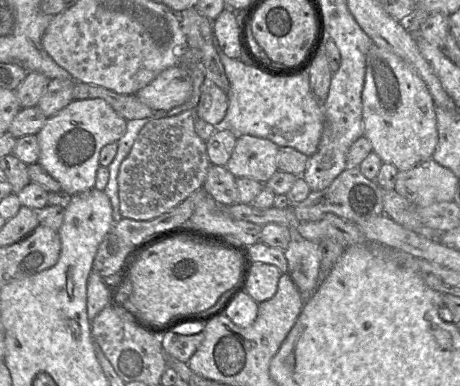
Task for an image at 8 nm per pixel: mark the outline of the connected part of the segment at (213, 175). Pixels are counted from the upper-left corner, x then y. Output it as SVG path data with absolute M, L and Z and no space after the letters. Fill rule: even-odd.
M225 166L209 167L203 189L221 206L241 204L236 177Z

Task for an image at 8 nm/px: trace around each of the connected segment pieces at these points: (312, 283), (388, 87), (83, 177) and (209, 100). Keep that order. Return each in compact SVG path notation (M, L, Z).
M294 232L293 239L284 253L288 262L287 273L304 299L309 297L319 284L319 243L295 236Z
M372 44L362 90L364 136L383 163L409 170L432 158L438 144L435 104L420 76L399 56Z
M104 99L73 100L57 114L48 117L44 127L36 134L40 147L37 163L60 183L62 191L71 196L88 192L94 188L96 183L102 148L110 143L118 142L126 133L126 129L127 120L119 115Z
M205 77L205 82L201 87L199 103L196 107L197 117L217 126L224 119L228 105L227 92Z

